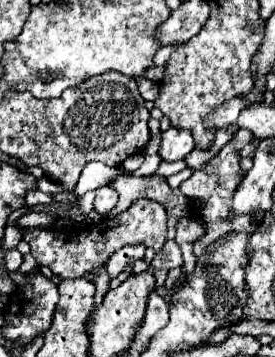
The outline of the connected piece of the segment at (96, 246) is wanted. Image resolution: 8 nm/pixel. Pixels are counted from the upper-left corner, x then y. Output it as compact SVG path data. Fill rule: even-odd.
M136 199L124 213L104 217L100 223L80 225L80 229L74 225L62 231L24 229L24 241L30 245L32 257L38 265L50 267L50 271L62 279L76 279L84 277L92 269L102 267L114 251L126 245L144 245L160 253L166 241L166 219L166 209L160 203L154 203L150 199Z

